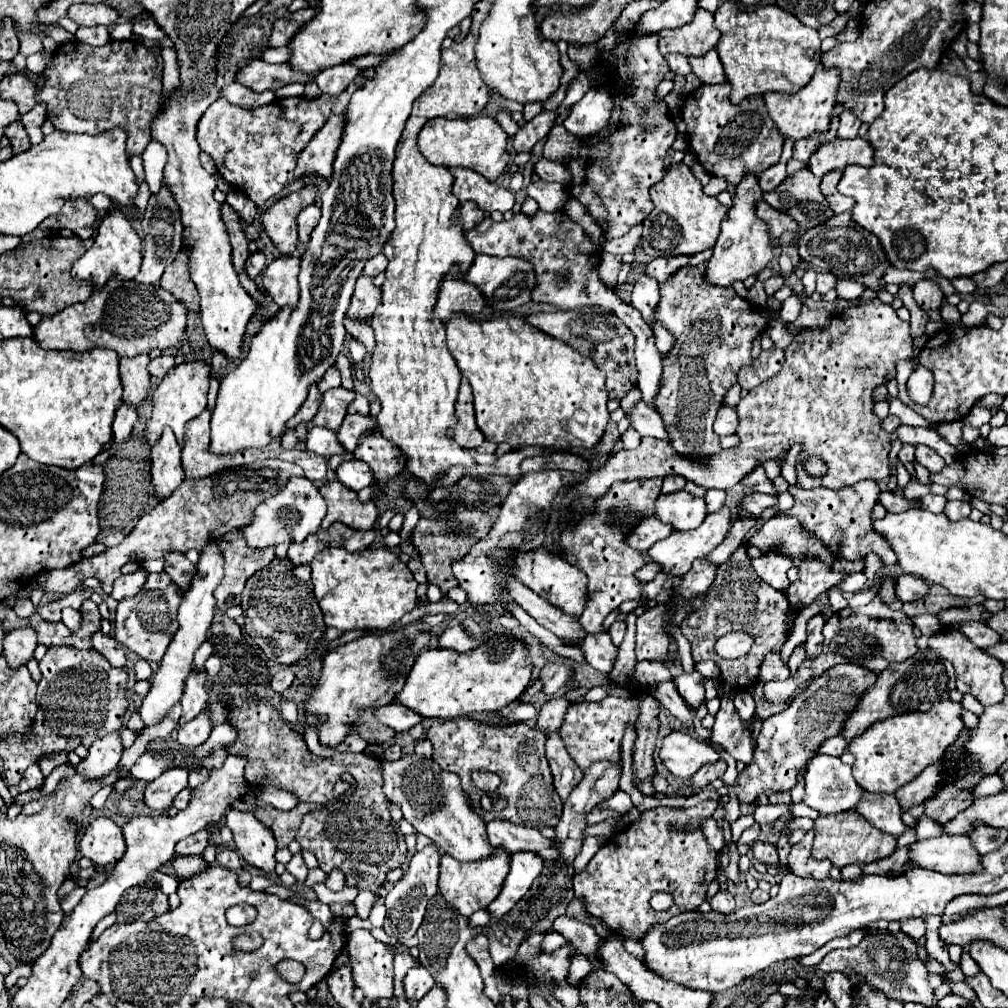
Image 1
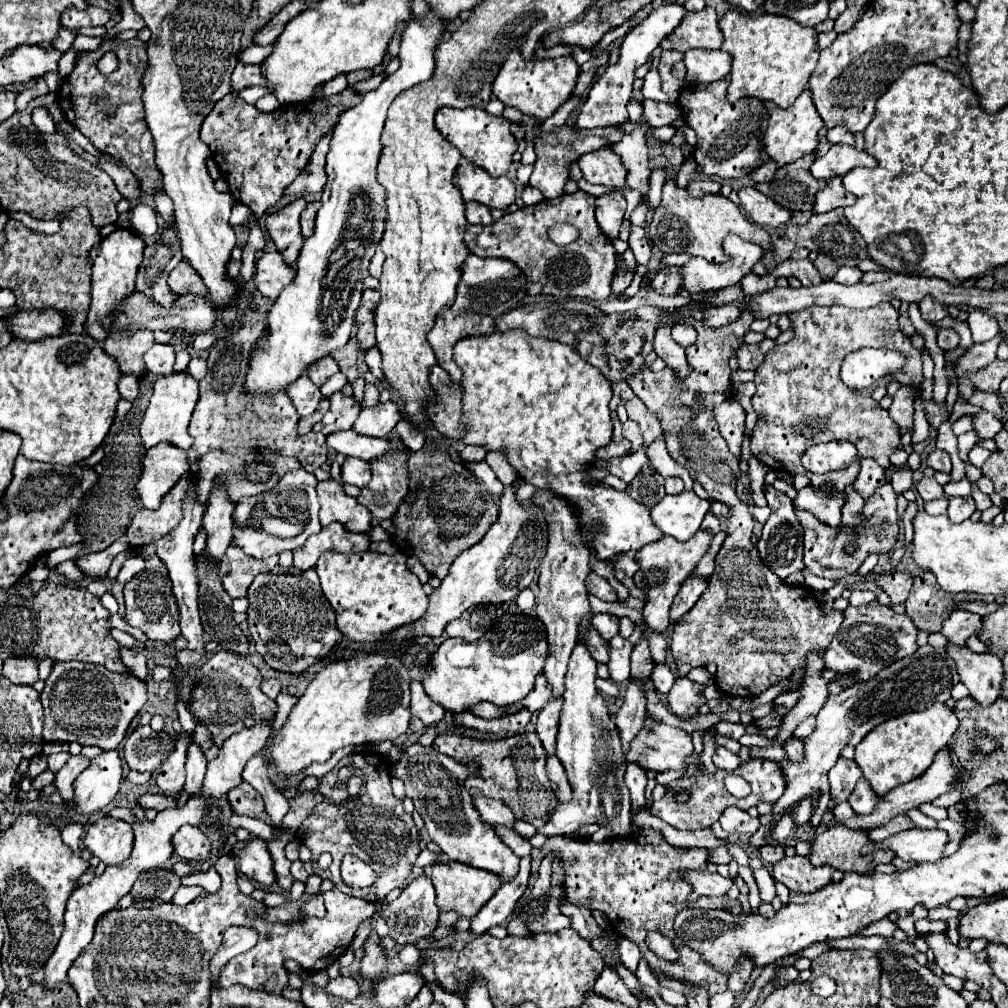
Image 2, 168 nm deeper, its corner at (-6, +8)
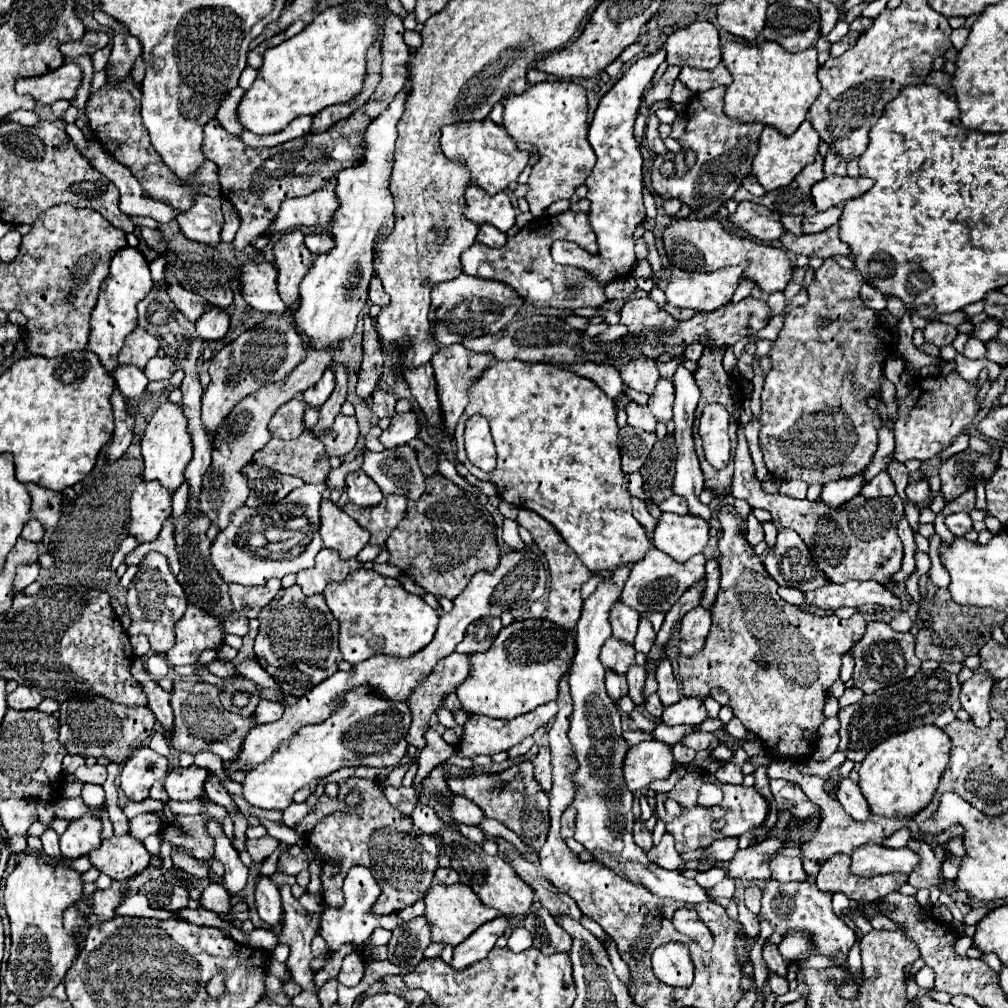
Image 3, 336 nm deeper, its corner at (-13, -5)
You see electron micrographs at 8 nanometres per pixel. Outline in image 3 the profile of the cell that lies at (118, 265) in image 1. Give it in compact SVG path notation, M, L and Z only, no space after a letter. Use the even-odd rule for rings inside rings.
M136 248L120 250L112 258L110 274L104 280L98 294L98 302L92 310L92 330L88 340L88 350L100 358L102 366L108 372L114 372L118 368L118 352L124 344L124 338L136 328L136 304L144 300L150 290L152 290L152 280L146 258Z

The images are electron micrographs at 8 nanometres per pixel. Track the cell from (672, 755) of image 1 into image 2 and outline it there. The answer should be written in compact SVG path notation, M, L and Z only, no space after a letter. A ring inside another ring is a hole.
M653 725L653 729L643 729L633 739L627 761L635 761L651 771L679 771L691 755L693 743L687 731L681 727Z

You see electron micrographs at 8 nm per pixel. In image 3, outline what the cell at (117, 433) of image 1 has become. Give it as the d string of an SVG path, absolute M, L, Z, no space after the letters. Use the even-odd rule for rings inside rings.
M118 366L118 370L112 372L112 376L126 400L140 398L148 386L148 378L136 366Z

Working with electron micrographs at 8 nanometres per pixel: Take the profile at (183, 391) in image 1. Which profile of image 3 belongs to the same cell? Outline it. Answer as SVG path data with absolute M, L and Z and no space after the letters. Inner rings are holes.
M164 402L160 408L154 412L152 420L148 422L144 436L142 436L142 458L144 458L144 474L142 478L148 480L158 480L164 488L176 492L176 488L184 482L184 466L192 460L192 440L186 430L186 416L182 412L180 404Z

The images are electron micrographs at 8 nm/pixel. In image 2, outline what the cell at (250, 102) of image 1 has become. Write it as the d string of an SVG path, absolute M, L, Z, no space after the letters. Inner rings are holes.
M263 95L263 97L255 103L255 107L257 107L259 111L275 111L275 109L279 107L279 101L277 101L275 95Z

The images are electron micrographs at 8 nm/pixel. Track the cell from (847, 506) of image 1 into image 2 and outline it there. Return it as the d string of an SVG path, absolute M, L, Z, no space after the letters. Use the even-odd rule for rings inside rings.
M861 459L861 471L859 471L857 481L853 483L853 489L863 499L867 499L877 491L877 487L881 487L885 483L887 483L885 471L873 459Z

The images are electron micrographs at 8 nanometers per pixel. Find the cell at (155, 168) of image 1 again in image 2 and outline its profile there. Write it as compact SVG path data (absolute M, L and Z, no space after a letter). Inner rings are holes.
M155 191L157 195L153 195L153 199L155 199L155 209L157 209L157 213L163 217L163 221L166 224L170 225L174 222L174 206L173 201L171 201L171 197L165 193L165 191Z

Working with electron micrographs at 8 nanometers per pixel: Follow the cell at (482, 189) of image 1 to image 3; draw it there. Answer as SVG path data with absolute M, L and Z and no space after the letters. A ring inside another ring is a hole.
M468 186L466 188L466 216L476 224L492 224L500 232L508 232L514 226L516 210L510 202L510 196L506 192L500 194L486 194L480 186Z

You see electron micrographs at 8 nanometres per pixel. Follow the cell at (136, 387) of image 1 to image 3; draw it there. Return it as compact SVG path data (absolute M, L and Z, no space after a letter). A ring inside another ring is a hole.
M136 326L136 330L132 330L132 334L128 334L128 338L124 340L124 346L118 354L118 362L144 368L146 362L152 356L156 356L158 348L160 342L154 336L150 336L142 326Z

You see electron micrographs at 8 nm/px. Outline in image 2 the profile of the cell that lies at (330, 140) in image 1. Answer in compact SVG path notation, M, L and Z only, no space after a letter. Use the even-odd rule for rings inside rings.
M327 133L315 147L313 155L309 157L309 165L299 173L299 177L285 189L287 195L301 197L303 193L317 193L325 187L327 177L325 177L325 157L329 153L329 141L331 135Z

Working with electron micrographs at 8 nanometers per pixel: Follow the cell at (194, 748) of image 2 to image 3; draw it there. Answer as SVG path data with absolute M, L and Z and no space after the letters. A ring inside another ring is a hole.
M202 814L202 816L210 818L210 822L208 822L208 832L210 832L210 836L216 840L216 854L214 854L214 858L224 864L224 876L222 876L224 882L222 882L222 886L226 888L226 892L228 892L230 896L238 896L238 894L242 892L242 888L246 886L248 868L240 862L240 856L238 856L238 852L232 848L230 838L226 838L226 836L222 834L220 824L218 824L212 816L208 816L208 814Z

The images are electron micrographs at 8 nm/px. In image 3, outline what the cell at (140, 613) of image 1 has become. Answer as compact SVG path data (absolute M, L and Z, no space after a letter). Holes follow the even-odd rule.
M148 552L138 564L138 576L134 576L128 586L128 612L132 618L128 634L146 634L154 652L168 652L174 644L174 624L182 618L186 604L186 594L178 580L172 576L166 556L162 556L160 552Z

